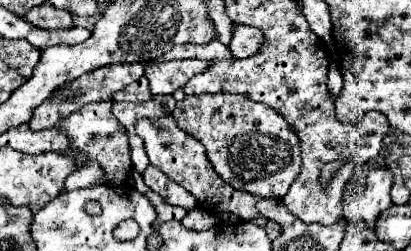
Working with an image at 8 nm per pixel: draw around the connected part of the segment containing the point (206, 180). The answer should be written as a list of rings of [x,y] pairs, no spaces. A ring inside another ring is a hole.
[[[164,115],[160,119],[148,119],[142,117],[136,121],[136,135],[144,141],[144,149],[148,153],[148,159],[154,167],[158,167],[162,173],[166,173],[172,181],[176,181],[178,185],[182,185],[186,191],[190,191],[196,199],[198,205],[206,211],[212,213],[234,213],[238,215],[242,221],[254,221],[256,217],[262,217],[262,213],[256,209],[256,203],[262,199],[258,195],[246,193],[246,191],[238,191],[232,185],[228,185],[210,165],[206,151],[202,147],[200,141],[196,141],[194,137],[186,135],[186,131],[176,125],[176,119],[172,115]]]

